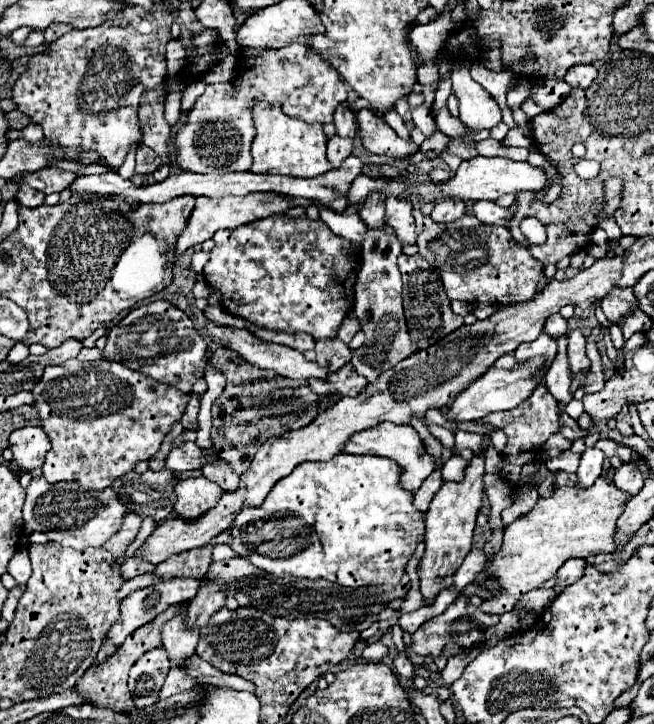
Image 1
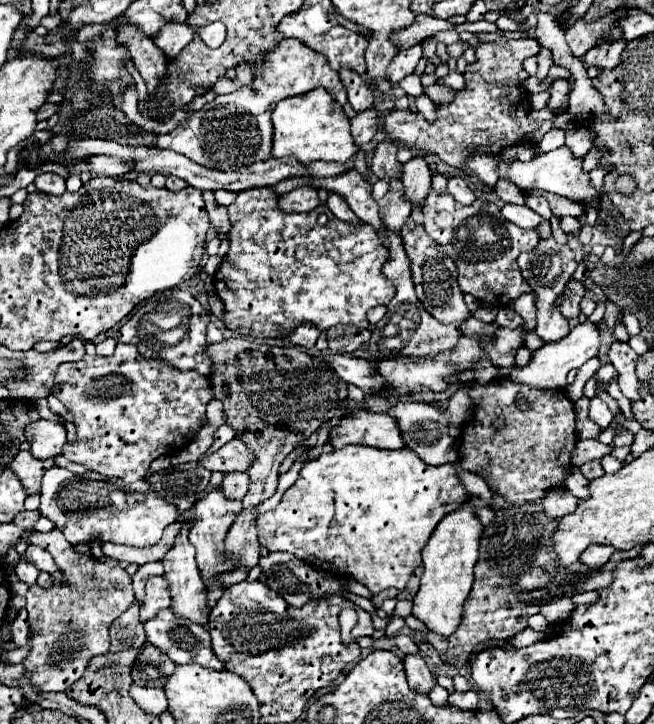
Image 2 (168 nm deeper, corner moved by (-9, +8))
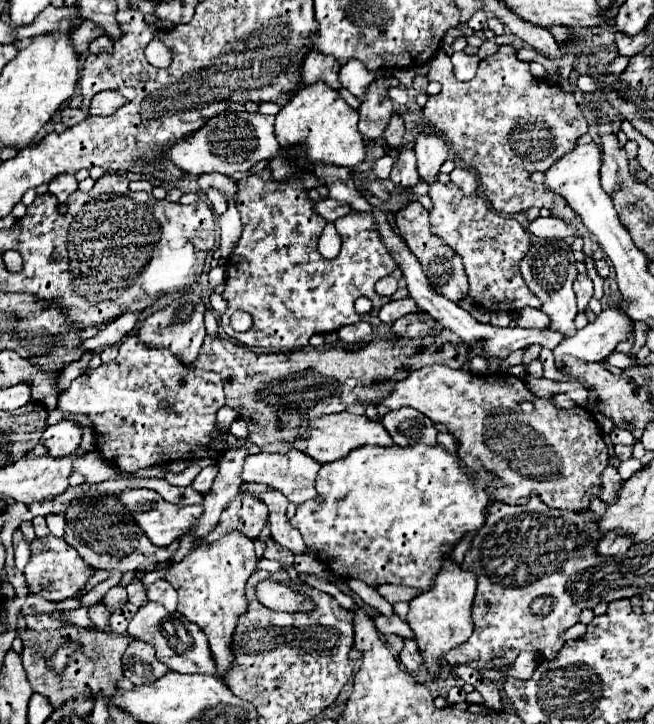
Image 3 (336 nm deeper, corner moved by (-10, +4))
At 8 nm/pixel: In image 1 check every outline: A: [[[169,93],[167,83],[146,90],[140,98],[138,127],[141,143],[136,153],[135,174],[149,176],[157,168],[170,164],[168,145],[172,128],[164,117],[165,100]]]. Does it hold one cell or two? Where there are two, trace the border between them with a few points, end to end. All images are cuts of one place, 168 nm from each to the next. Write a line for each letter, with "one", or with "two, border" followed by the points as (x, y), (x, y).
A: two, border (140, 144), (144, 143), (147, 145), (166, 163)

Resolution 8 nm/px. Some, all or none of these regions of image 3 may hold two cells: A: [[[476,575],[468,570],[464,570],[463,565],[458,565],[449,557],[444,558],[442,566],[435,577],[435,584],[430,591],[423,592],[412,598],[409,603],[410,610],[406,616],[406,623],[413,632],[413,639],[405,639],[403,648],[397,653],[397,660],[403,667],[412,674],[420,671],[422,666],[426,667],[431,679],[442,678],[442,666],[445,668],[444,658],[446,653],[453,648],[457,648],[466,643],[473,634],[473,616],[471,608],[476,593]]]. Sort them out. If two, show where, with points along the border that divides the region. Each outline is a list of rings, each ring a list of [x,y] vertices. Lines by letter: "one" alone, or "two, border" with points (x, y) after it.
A: two, border (412, 639), (415, 641), (423, 665)

